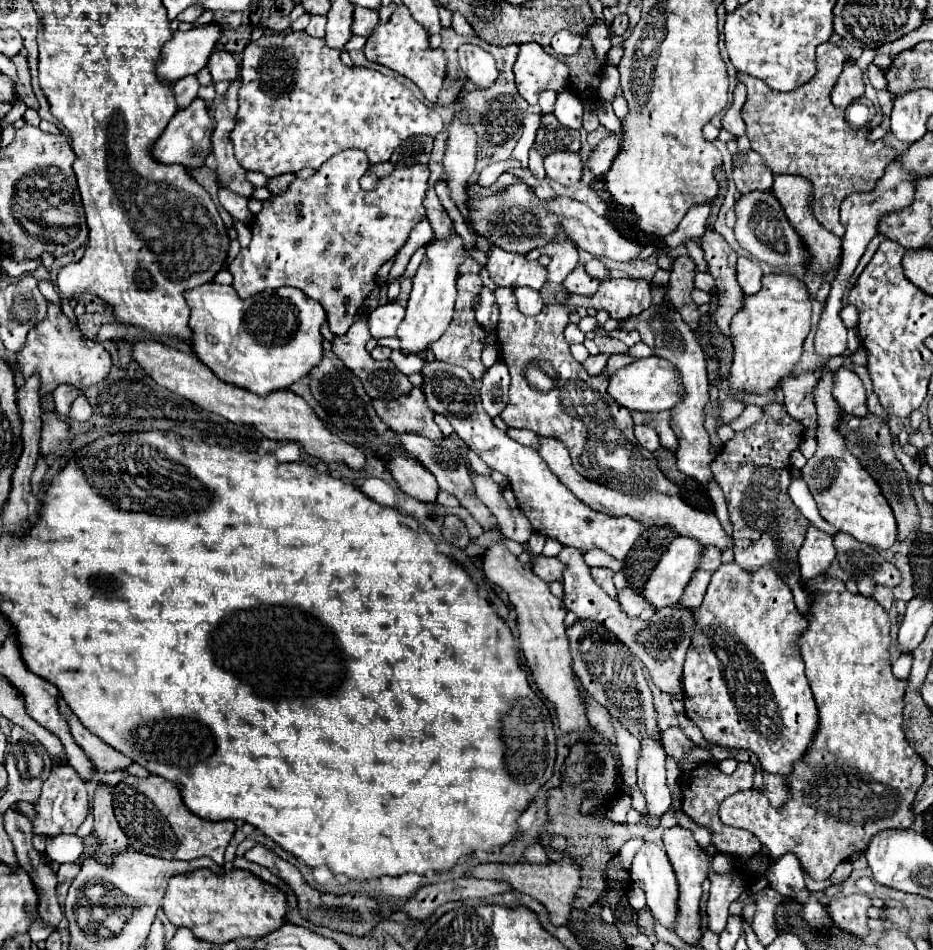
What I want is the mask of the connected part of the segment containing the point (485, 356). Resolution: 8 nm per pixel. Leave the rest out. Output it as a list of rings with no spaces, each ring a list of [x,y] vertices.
[[[488,333],[488,339],[486,339],[486,347],[482,351],[482,363],[486,365],[486,369],[490,369],[498,359],[498,353],[496,353],[496,345],[492,341],[492,335]]]

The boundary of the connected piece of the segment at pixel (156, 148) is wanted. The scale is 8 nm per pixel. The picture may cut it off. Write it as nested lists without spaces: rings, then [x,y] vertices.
[[[194,99],[190,107],[174,115],[174,119],[160,135],[160,139],[152,145],[152,157],[156,157],[156,161],[164,165],[184,165],[186,169],[198,169],[206,163],[206,157],[212,153],[212,141],[210,141],[212,131],[214,131],[214,125],[210,121],[204,101]]]

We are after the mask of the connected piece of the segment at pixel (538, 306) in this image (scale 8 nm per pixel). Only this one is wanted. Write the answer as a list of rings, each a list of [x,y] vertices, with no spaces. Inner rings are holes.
[[[523,288],[514,289],[517,305],[520,312],[528,316],[534,316],[540,313],[544,307],[544,302],[538,291],[530,289],[523,291]]]

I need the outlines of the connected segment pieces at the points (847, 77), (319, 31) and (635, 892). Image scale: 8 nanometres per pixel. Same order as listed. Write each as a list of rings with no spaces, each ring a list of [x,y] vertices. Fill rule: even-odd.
[[[846,61],[844,69],[838,77],[838,83],[832,91],[832,103],[840,109],[846,109],[854,99],[864,95],[864,79],[862,79],[862,69],[852,63]]]
[[[312,15],[306,31],[308,31],[312,37],[324,37],[324,29],[326,29],[326,17]]]
[[[630,885],[630,889],[628,889],[626,897],[628,897],[628,903],[632,905],[632,909],[640,911],[640,909],[644,909],[644,907],[646,907],[646,897],[644,897],[644,891],[642,891],[638,885]]]

